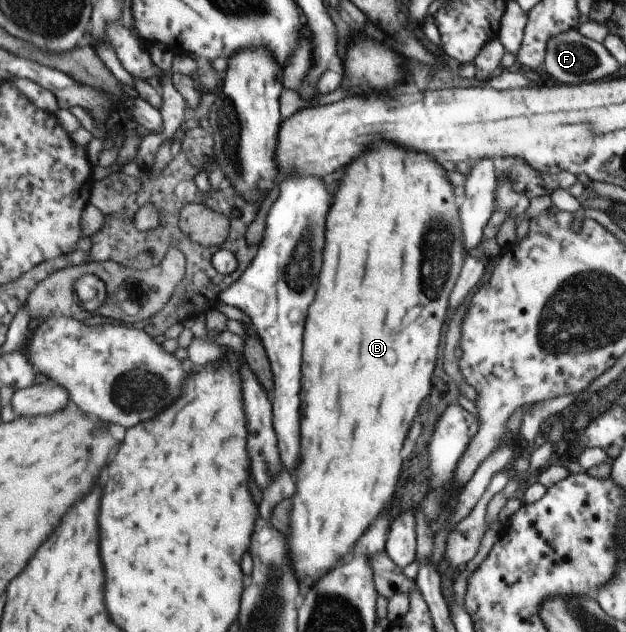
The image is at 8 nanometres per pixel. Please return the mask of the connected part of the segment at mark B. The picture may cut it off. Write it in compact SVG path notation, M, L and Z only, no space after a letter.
M381 141L377 143L377 147L365 151L357 161L353 161L349 165L349 169L345 171L343 179L341 179L341 185L339 185L339 191L335 195L337 199L333 199L333 207L329 211L329 227L327 227L327 245L325 245L325 267L321 271L321 287L317 291L317 299L313 303L313 307L309 309L309 323L307 323L307 329L305 329L305 407L303 407L303 421L301 421L301 431L303 431L303 447L305 447L305 463L301 463L301 467L297 469L297 479L299 479L299 491L297 495L293 497L293 503L295 503L295 509L293 509L293 535L291 535L291 543L289 543L289 551L293 555L293 563L295 563L295 571L297 575L301 577L303 573L307 577L319 577L323 571L329 571L333 569L353 547L355 543L359 541L359 537L369 529L369 525L383 513L383 509L387 507L387 503L391 501L395 489L397 489L397 483L399 483L399 477L401 477L401 471L403 471L403 457L401 457L401 449L405 445L405 439L409 435L409 429L421 409L421 403L425 401L425 397L431 393L431 387L433 387L433 371L437 367L437 351L441 347L441 337L443 337L443 325L447 321L447 309L450 309L451 291L455 289L458 279L460 278L463 269L463 263L465 263L465 255L467 255L466 247L463 247L465 243L465 237L463 237L464 223L462 217L459 215L459 205L453 201L455 195L455 187L449 179L449 173L447 169L435 161L431 155L427 153L419 153L419 151L407 151L405 147L399 147L395 143L387 143L387 141Z

